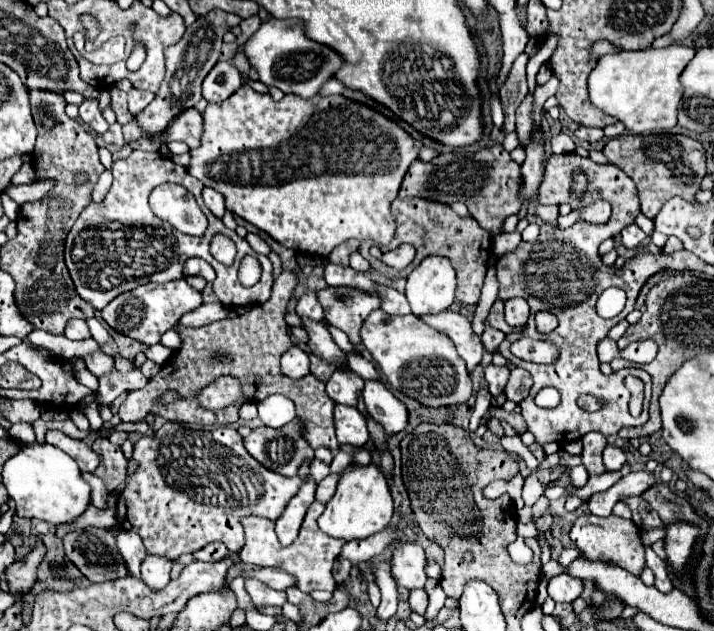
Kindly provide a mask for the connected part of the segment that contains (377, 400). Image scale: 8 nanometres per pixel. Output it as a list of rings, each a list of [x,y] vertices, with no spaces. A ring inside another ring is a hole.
[[[365,381],[363,403],[367,417],[375,419],[389,437],[401,433],[409,423],[409,411],[405,403],[401,403],[387,387],[379,381]]]

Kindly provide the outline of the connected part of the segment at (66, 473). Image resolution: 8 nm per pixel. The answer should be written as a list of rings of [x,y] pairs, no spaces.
[[[23,443],[21,451],[13,455],[3,467],[3,485],[15,501],[15,513],[27,519],[41,519],[55,527],[73,523],[91,503],[91,487],[81,479],[81,469],[75,459],[61,453],[57,447],[45,443]]]

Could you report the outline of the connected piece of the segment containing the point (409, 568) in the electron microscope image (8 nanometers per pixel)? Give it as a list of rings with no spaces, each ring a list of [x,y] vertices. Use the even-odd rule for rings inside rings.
[[[401,543],[393,551],[393,575],[397,585],[409,589],[423,589],[425,575],[425,551],[419,543]]]

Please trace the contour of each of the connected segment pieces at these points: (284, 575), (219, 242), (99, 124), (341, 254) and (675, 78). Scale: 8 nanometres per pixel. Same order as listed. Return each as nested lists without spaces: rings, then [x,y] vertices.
[[[255,569],[255,571],[243,571],[243,575],[247,579],[259,579],[263,583],[267,583],[273,589],[281,589],[285,591],[287,587],[293,587],[297,579],[293,579],[293,575],[289,575],[287,571],[281,569]]]
[[[213,235],[211,239],[211,245],[209,245],[209,253],[223,265],[233,265],[233,259],[237,255],[237,249],[235,249],[235,243],[225,237],[225,235]]]
[[[85,99],[85,101],[81,103],[81,107],[79,107],[79,115],[81,115],[81,119],[83,119],[91,129],[95,129],[99,135],[103,135],[103,133],[109,129],[107,121],[101,117],[97,99]]]
[[[349,239],[345,243],[341,243],[339,247],[335,247],[329,255],[329,261],[331,263],[337,263],[337,265],[347,265],[349,263],[349,255],[357,251],[357,241],[355,239]]]
[[[669,45],[663,49],[619,51],[603,55],[589,75],[589,97],[595,107],[617,117],[633,134],[669,133],[677,125],[677,107],[683,95],[679,75],[693,59],[695,49]]]

